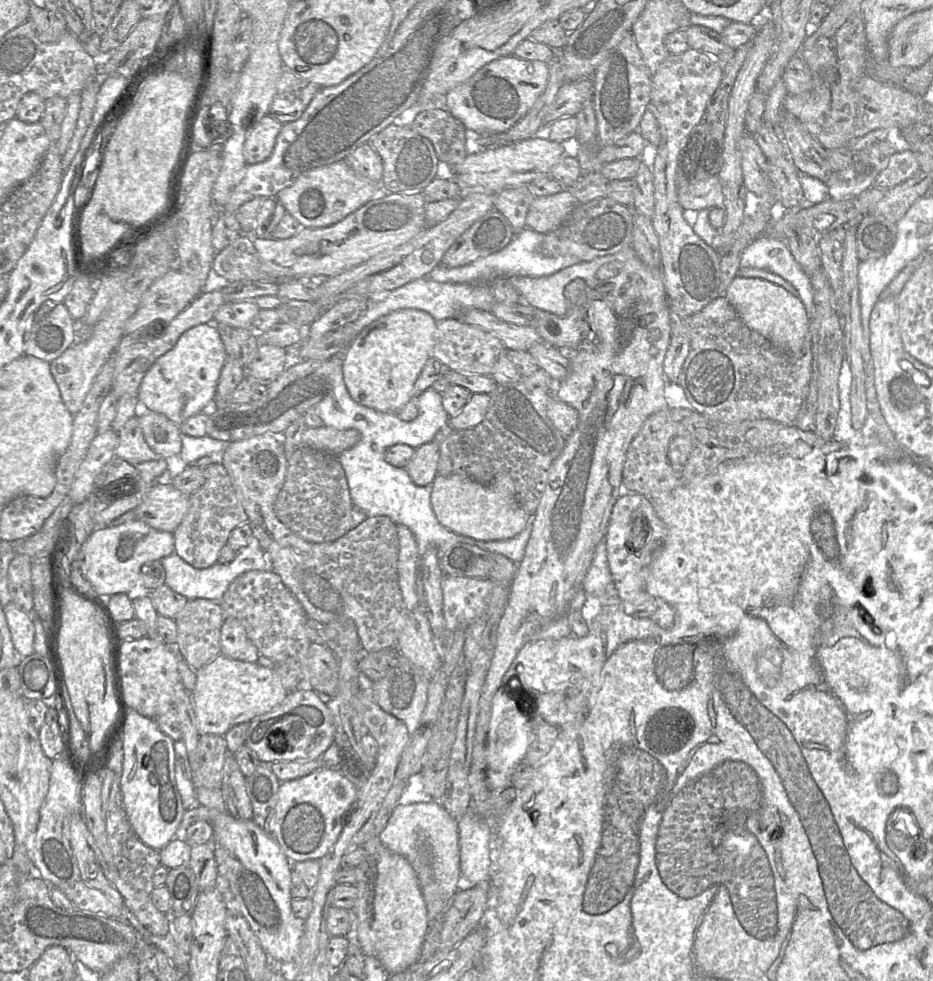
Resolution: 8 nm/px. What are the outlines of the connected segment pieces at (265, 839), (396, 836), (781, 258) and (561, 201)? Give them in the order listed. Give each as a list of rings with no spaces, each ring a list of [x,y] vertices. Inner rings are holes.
[[[202,805],[184,812],[174,839],[185,841],[187,829],[197,821],[206,821],[212,827],[218,875],[228,881],[227,906],[246,919],[272,964],[294,963],[299,954],[305,920],[296,917],[291,909],[292,862],[276,840],[253,820],[236,819],[228,812],[221,813]]]
[[[438,802],[398,804],[379,839],[409,861],[419,881],[428,920],[440,919],[461,887],[458,821]]]
[[[761,234],[755,238],[743,251],[740,268],[757,268],[773,272],[788,282],[790,282],[798,291],[800,298],[804,304],[807,314],[810,318],[814,316],[814,293],[810,282],[810,277],[804,272],[802,267],[793,257],[786,241],[782,238],[771,236],[768,234]]]
[[[569,190],[548,196],[536,196],[530,204],[526,227],[546,234],[557,229],[570,212],[578,205]]]

